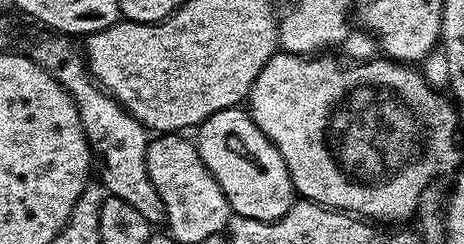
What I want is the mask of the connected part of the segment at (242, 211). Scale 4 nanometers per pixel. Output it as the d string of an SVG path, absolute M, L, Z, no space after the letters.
M239 106L221 110L198 125L198 132L201 162L205 162L217 186L221 186L234 215L280 220L291 209L293 189L285 158L281 158L274 142L255 125L250 111Z

